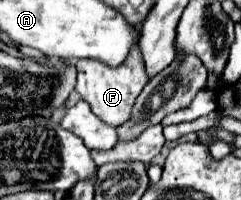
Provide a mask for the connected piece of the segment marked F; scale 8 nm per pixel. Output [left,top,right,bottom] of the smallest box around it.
[75,46,149,128]

